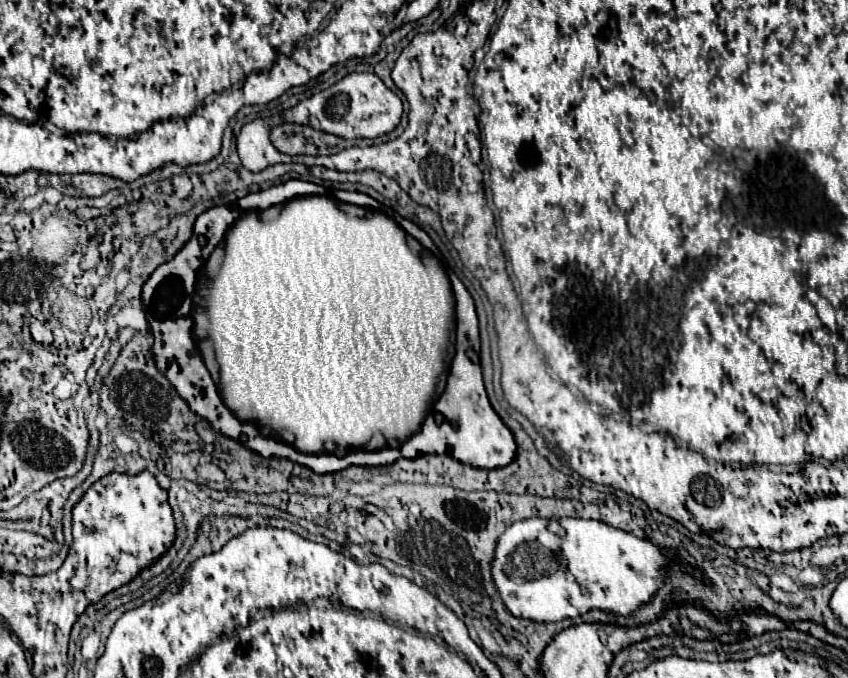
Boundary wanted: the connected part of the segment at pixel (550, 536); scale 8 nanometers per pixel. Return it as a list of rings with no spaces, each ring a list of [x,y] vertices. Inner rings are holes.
[[[528,518],[528,520],[520,520],[520,522],[514,522],[512,526],[506,528],[506,532],[500,536],[500,542],[496,546],[496,558],[492,562],[492,576],[494,576],[494,582],[496,582],[496,588],[500,590],[500,596],[504,598],[504,604],[508,606],[508,610],[520,618],[530,618],[530,620],[536,620],[536,622],[558,622],[558,620],[564,620],[564,618],[576,618],[576,616],[582,616],[586,614],[588,610],[604,610],[604,612],[614,612],[618,616],[630,616],[634,614],[638,608],[642,608],[644,604],[650,604],[654,594],[662,588],[664,584],[664,576],[666,576],[666,568],[670,564],[676,564],[676,562],[682,562],[680,554],[674,550],[674,548],[662,548],[662,546],[656,546],[652,540],[648,538],[638,538],[638,536],[632,536],[620,528],[614,528],[614,526],[608,526],[604,522],[598,522],[598,520],[584,520],[584,518]]]

